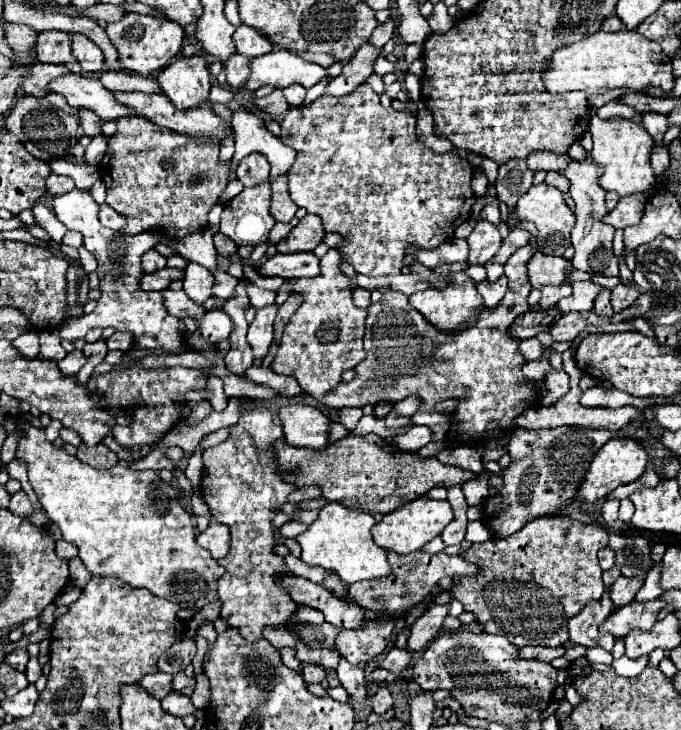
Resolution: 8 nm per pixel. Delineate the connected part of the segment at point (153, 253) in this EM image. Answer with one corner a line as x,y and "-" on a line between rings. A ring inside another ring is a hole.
156,249
146,251
146,255
142,255
142,271
144,273
152,273
158,269
166,267
166,257
162,257

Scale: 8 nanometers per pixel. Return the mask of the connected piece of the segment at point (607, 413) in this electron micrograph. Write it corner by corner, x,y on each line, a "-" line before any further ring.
570,348
568,351
562,353
563,368
570,377
570,390
562,399
558,399
556,403
548,405
548,407
532,407
532,409
526,409
522,415
518,415
518,419
514,419
514,427
520,427
520,429
546,429
546,427
560,427
560,425
574,425
574,427
610,427
610,431
618,431
620,425
626,425
630,423
636,415
638,415
638,409
636,407
620,407
620,409
602,409
602,407
582,407
580,405
580,387
579,381
582,376
582,371
576,365
574,359
576,349

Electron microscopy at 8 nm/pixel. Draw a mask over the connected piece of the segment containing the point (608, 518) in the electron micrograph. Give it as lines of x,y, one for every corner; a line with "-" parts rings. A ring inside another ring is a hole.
608,499
608,501
604,503
604,507
602,507
602,517
604,517
604,521
606,521
606,525
608,525
610,529
622,531
622,529
626,527
626,523
622,523
622,521
618,519
618,505
620,505
618,499

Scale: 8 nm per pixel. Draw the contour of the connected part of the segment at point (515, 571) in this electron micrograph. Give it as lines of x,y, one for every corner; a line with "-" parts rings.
540,517
506,539
474,543
466,549
462,559
474,563
478,573
470,577
454,577
454,585
448,593
464,605
464,611
474,613
486,633
506,635
506,639
518,647
562,647
570,641
568,619
578,615
586,603
602,599
602,569
598,565
598,551
606,545
608,533
600,525
584,525
570,517

